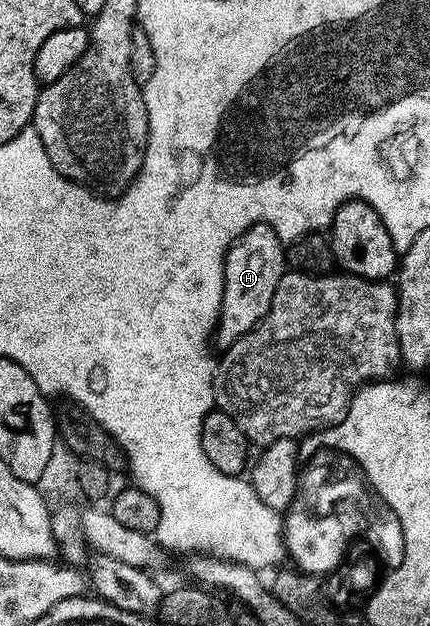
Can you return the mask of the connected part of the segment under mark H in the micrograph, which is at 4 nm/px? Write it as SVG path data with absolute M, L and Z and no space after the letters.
M254 222L228 247L224 256L222 289L218 299L220 313L214 322L214 342L220 348L235 344L266 316L274 300L274 288L286 273L285 243L265 222Z

